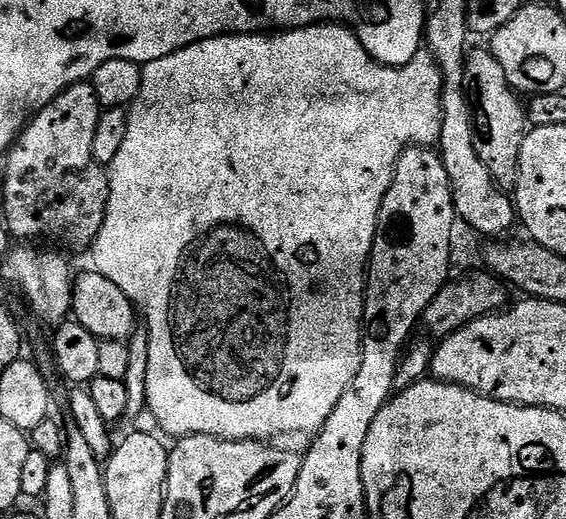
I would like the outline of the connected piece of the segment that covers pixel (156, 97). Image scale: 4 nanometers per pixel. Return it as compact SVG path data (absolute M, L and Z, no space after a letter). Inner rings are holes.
M319 23L319 24L316 24L316 25L305 25L305 27L304 27L304 28L303 28L303 29L292 29L292 30L289 30L289 31L278 31L278 32L275 32L275 33L274 33L274 34L273 34L273 35L267 35L267 34L266 34L266 33L265 33L265 32L260 32L260 33L232 33L232 34L229 34L229 35L223 35L223 36L221 36L221 37L209 37L209 38L208 38L208 39L204 39L204 40L203 40L203 41L197 41L197 42L196 42L196 43L192 43L192 44L191 44L191 45L189 45L189 46L188 46L188 47L184 47L184 48L183 48L183 49L181 49L181 50L180 50L180 51L176 51L176 52L175 52L175 53L173 53L173 54L172 54L172 55L164 55L164 59L156 59L156 60L155 60L155 61L149 61L149 62L148 62L148 64L146 64L146 65L144 65L144 66L142 66L142 82L141 82L141 83L140 83L140 95L136 95L136 99L135 99L135 100L134 100L134 103L133 103L133 105L131 105L131 106L129 106L129 109L128 109L128 112L129 112L129 114L130 114L130 118L129 118L129 119L128 119L128 135L127 135L127 136L126 136L126 138L125 138L125 139L124 139L124 143L123 143L123 145L121 145L121 147L120 147L120 151L119 151L119 152L118 152L118 153L117 153L117 154L116 154L116 159L112 159L112 163L111 163L111 164L110 164L110 165L109 165L109 166L108 166L108 176L109 176L109 179L110 179L110 194L109 194L109 195L108 195L108 207L107 207L107 208L106 208L106 218L105 218L105 219L104 219L104 223L103 223L103 224L102 224L102 226L101 226L101 227L100 227L100 231L99 231L99 232L98 232L98 237L97 237L97 238L96 238L96 239L95 239L95 241L94 241L94 243L93 243L93 246L92 246L92 252L94 252L94 265L93 265L93 268L94 268L94 269L95 269L95 270L96 270L96 271L97 271L97 272L98 272L98 273L99 273L99 274L100 274L100 275L104 275L104 276L105 276L105 277L107 277L107 278L108 278L108 279L112 279L112 283L116 283L116 287L120 287L120 291L124 291L124 295L128 295L128 299L129 299L129 300L130 300L130 301L132 301L132 302L134 302L134 304L135 304L135 306L138 306L138 307L140 307L140 309L141 309L141 312L142 312L142 309L143 309L143 311L144 311L144 312L146 312L146 322L144 322L144 328L145 328L145 330L146 330L146 332L147 332L147 333L149 333L149 334L150 334L150 342L149 342L149 343L148 343L148 383L147 383L147 384L146 384L146 409L147 409L147 410L148 410L148 413L151 413L151 415L152 415L152 416L154 416L154 417L155 417L155 419L156 419L156 420L158 420L158 425L159 425L159 427L160 427L160 428L162 428L162 429L163 429L163 431L162 431L162 430L161 430L161 432L162 432L162 433L163 433L163 434L165 434L165 436L166 436L166 437L167 437L167 438L169 438L169 437L168 437L168 436L170 436L170 439L177 439L177 438L180 438L180 437L191 437L191 435L193 435L193 433L200 433L200 434L202 434L202 435L212 435L212 436L213 436L213 437L223 437L223 438L224 438L224 440L225 440L225 441L247 441L247 440L249 440L249 439L278 439L278 436L280 436L280 435L281 435L281 433L310 433L310 434L309 434L309 435L314 435L314 434L317 434L317 432L318 432L318 430L320 430L320 429L322 429L322 428L323 428L323 427L324 427L324 423L325 423L325 422L326 422L326 420L327 420L327 419L328 419L328 415L332 415L332 407L336 407L336 402L338 402L338 400L339 400L339 399L340 399L340 395L344 395L344 387L348 387L348 383L352 383L352 379L353 379L353 378L354 378L354 377L355 377L355 376L356 376L356 371L360 371L360 363L361 363L361 362L362 362L362 312L363 312L363 311L364 311L364 303L365 303L365 302L366 302L366 271L367 271L367 268L368 268L368 266L369 266L369 263L370 263L370 252L371 252L371 251L372 251L372 243L373 243L373 242L374 242L374 236L375 236L375 235L376 235L376 223L377 223L377 222L378 222L378 216L379 216L379 215L380 215L380 207L381 207L381 206L382 206L382 204L383 204L383 203L384 203L384 195L388 195L388 187L389 187L389 186L390 186L390 184L391 184L391 183L392 183L392 179L393 179L393 178L394 178L394 165L395 165L395 163L396 163L396 162L398 162L398 157L399 157L399 155L400 155L400 154L401 154L401 153L402 153L402 151L403 151L403 149L405 149L405 148L407 148L407 146L409 146L409 145L410 145L410 144L411 144L411 143L430 143L430 141L431 141L431 142L433 142L433 141L434 141L434 140L435 140L435 138L437 138L437 136L438 136L438 134L439 134L439 133L441 133L441 131L442 131L442 86L443 86L443 84L444 84L444 78L443 78L443 76L442 76L442 71L441 71L441 69L439 69L439 68L438 68L438 66L437 66L437 64L436 64L436 62L435 62L435 60L434 60L434 56L433 56L433 55L431 55L431 53L430 53L430 52L428 52L428 51L419 51L419 52L418 52L418 53L417 53L417 54L416 54L416 55L415 55L415 57L413 57L413 59L412 59L412 60L411 60L411 61L410 61L410 62L408 62L408 63L407 63L407 64L406 64L406 65L399 65L399 66L396 66L396 65L382 65L382 64L380 64L380 62L378 62L378 61L375 61L375 60L374 60L374 58L373 58L373 57L371 57L371 56L370 56L370 53L369 53L369 51L368 51L368 50L367 50L367 49L365 49L365 47L364 47L364 46L363 46L363 45L362 45L362 44L361 44L361 43L360 43L360 39L359 39L359 38L358 38L358 34L357 34L357 33L355 33L355 32L354 32L354 30L353 30L353 29L351 29L351 28L349 28L349 27L347 27L347 26L345 26L345 25L343 25L343 24L341 24L341 23Z

